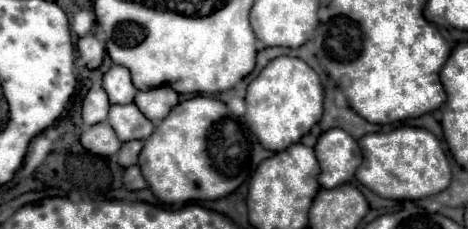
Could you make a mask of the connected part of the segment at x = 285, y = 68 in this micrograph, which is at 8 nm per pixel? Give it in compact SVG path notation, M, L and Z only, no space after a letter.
M276 57L248 85L244 121L264 149L284 151L298 143L320 121L322 101L324 89L320 77L308 63L296 57Z

